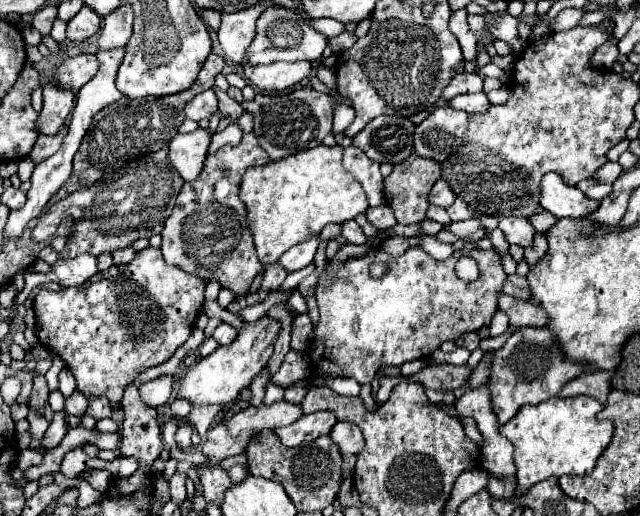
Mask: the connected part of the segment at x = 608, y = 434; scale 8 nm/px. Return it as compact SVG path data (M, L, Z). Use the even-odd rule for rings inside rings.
M553 397L539 405L523 405L519 413L505 423L499 433L509 439L515 447L515 467L517 467L517 489L515 497L525 495L535 483L549 477L561 475L587 475L595 467L599 455L605 451L613 437L613 425L607 421L597 421L597 413L603 409L591 397Z

